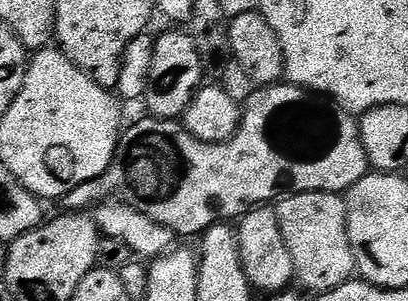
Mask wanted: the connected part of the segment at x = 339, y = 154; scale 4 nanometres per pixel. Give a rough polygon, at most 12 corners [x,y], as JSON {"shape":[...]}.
{"shape":[[257,86],[229,142],[145,116],[69,212],[112,195],[200,236],[370,173],[358,119]]}

